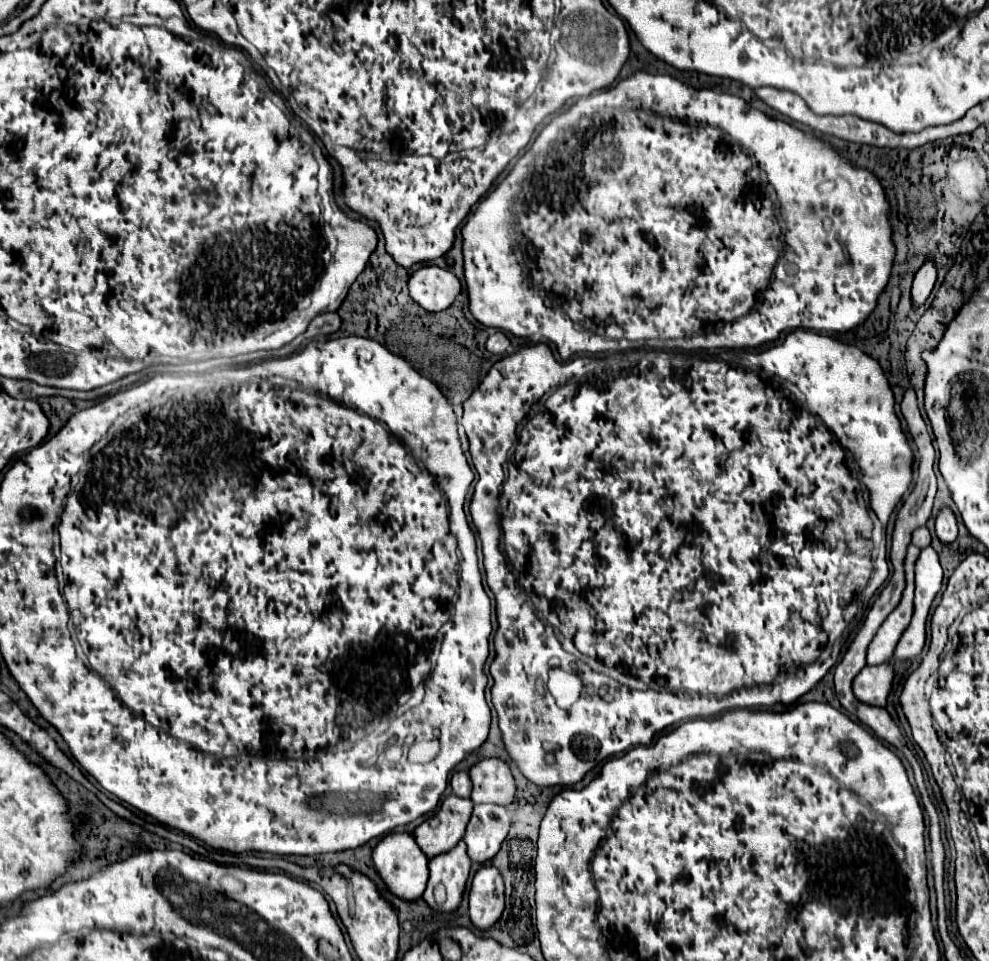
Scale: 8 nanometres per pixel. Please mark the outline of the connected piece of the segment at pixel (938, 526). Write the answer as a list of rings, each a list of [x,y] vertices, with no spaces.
[[[941,509],[935,519],[935,533],[941,543],[949,545],[957,539],[957,519],[951,509]]]

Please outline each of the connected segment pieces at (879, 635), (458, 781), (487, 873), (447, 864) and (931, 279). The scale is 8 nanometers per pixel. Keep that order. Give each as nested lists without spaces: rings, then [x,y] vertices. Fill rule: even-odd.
[[[915,545],[907,547],[907,557],[905,557],[905,575],[907,575],[907,587],[903,591],[903,597],[889,613],[889,617],[883,621],[879,631],[875,633],[873,641],[869,643],[867,649],[867,665],[879,665],[887,663],[895,651],[895,645],[899,643],[899,637],[907,629],[911,615],[913,615],[913,565],[919,557],[919,549]]]
[[[455,773],[451,777],[451,789],[453,789],[453,795],[457,795],[457,797],[469,797],[469,793],[471,793],[469,775],[467,773]]]
[[[481,867],[469,893],[469,917],[479,931],[487,931],[505,909],[503,879],[495,867]]]
[[[463,841],[457,845],[457,849],[451,849],[449,853],[443,853],[441,857],[429,861],[429,881],[423,893],[423,901],[433,909],[433,889],[441,883],[447,889],[447,901],[441,907],[441,911],[443,913],[457,911],[457,907],[461,905],[461,897],[465,893],[469,869],[471,861],[465,853]]]
[[[927,261],[915,275],[913,279],[913,287],[911,287],[911,303],[913,307],[921,307],[927,297],[931,295],[931,289],[935,285],[937,279],[937,271],[935,271],[935,263]]]

